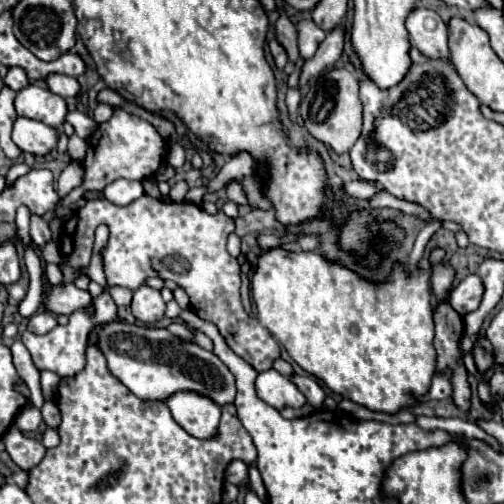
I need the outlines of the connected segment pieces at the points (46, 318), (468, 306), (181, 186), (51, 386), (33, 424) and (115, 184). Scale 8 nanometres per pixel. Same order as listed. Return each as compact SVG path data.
M38 313L38 315L30 317L28 331L32 331L34 335L44 335L50 329L54 329L56 325L58 325L58 321L56 321L54 315L50 315L50 313Z
M468 275L466 279L462 279L458 283L456 289L452 289L452 293L448 297L448 303L454 311L458 311L460 315L466 315L466 313L478 309L482 293L484 293L484 285L482 285L480 277L478 275Z
M179 181L171 187L168 197L174 202L184 201L188 190L188 184L185 181Z
M42 371L42 395L46 401L56 399L56 385L60 385L60 377L52 371Z
M22 409L14 419L14 425L20 431L36 431L40 423L42 423L42 413L38 409Z
M116 179L110 185L104 187L104 197L114 205L128 205L134 199L144 195L144 187L140 181L128 181L128 179Z

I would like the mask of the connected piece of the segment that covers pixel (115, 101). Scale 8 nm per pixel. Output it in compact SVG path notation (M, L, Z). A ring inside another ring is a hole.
M102 89L102 91L98 91L96 101L98 101L98 103L106 103L106 105L110 105L110 107L122 107L122 103L124 103L124 99L122 99L116 91L112 91L112 89Z

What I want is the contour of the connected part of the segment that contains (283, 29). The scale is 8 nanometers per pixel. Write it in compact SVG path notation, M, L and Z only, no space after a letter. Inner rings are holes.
M284 9L278 11L280 17L276 21L276 37L278 41L284 45L284 49L288 51L288 57L292 63L296 63L300 59L298 53L298 37L296 37L296 25L290 21L290 17L286 15Z

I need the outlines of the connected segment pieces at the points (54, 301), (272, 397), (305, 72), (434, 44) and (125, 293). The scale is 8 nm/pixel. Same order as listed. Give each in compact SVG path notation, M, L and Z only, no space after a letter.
M60 283L46 293L42 303L44 303L44 309L50 313L70 315L72 311L78 311L78 309L90 309L92 295L88 291L78 289L74 283Z
M274 369L258 373L256 393L264 403L278 411L284 407L302 407L306 403L306 397L298 391L298 387Z
M344 25L334 27L334 29L326 35L326 39L322 41L320 49L316 51L316 55L304 63L304 69L302 69L300 85L298 85L298 87L304 87L310 77L318 75L324 67L328 67L328 65L332 65L334 61L340 59L340 55L343 53L344 35L346 35Z
M416 7L406 17L408 39L430 59L448 59L448 25L438 13Z
M114 286L110 289L110 293L112 293L116 305L130 305L130 301L132 301L132 291L130 289Z

